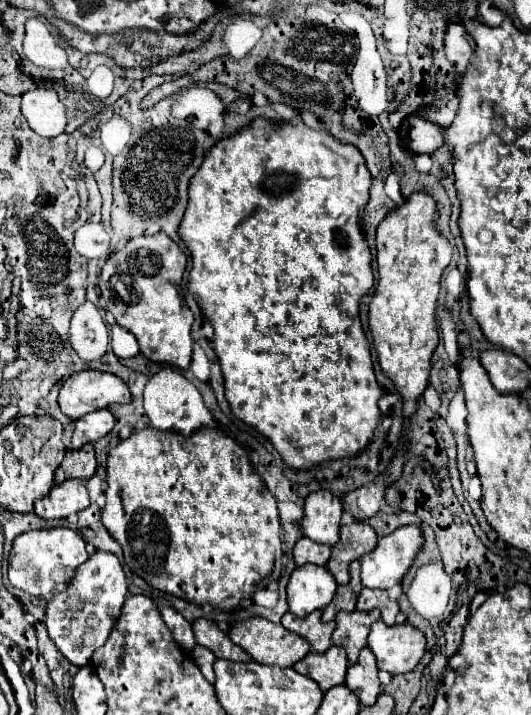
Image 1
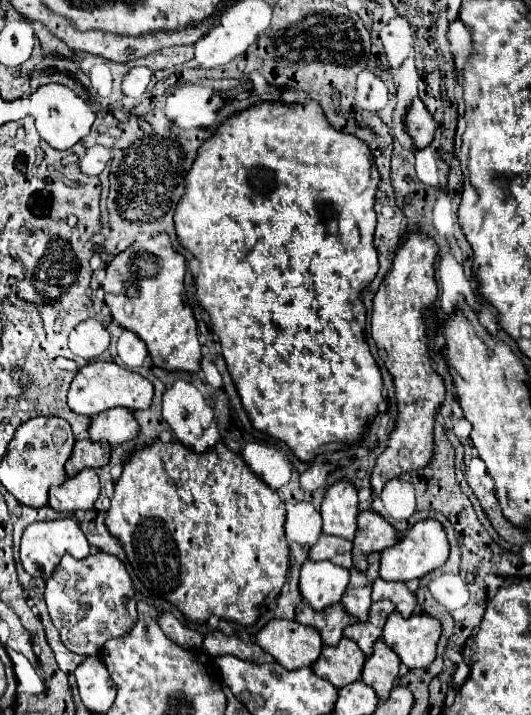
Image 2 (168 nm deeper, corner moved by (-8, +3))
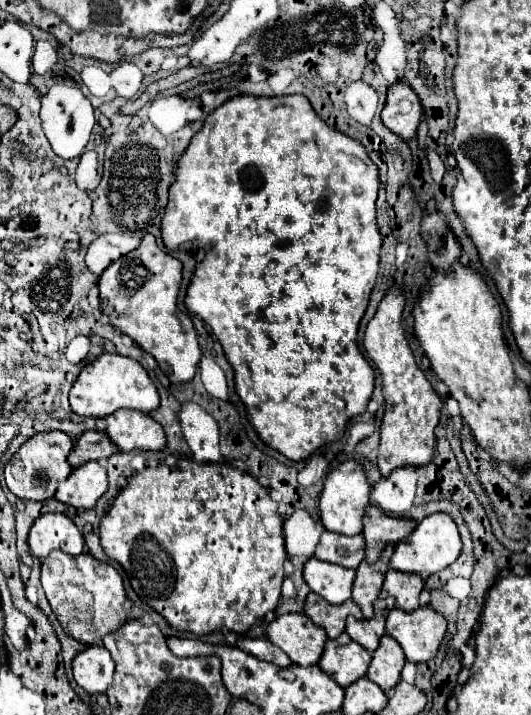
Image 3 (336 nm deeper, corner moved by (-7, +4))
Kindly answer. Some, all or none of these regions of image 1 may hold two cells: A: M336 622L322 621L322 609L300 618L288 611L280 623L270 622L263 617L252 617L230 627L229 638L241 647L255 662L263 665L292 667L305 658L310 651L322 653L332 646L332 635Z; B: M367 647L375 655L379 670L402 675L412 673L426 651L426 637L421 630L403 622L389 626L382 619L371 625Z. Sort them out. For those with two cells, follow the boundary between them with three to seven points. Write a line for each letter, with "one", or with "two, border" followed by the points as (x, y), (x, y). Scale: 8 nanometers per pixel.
A: two, border (279, 623), (289, 630), (300, 634), (312, 650)
B: one

